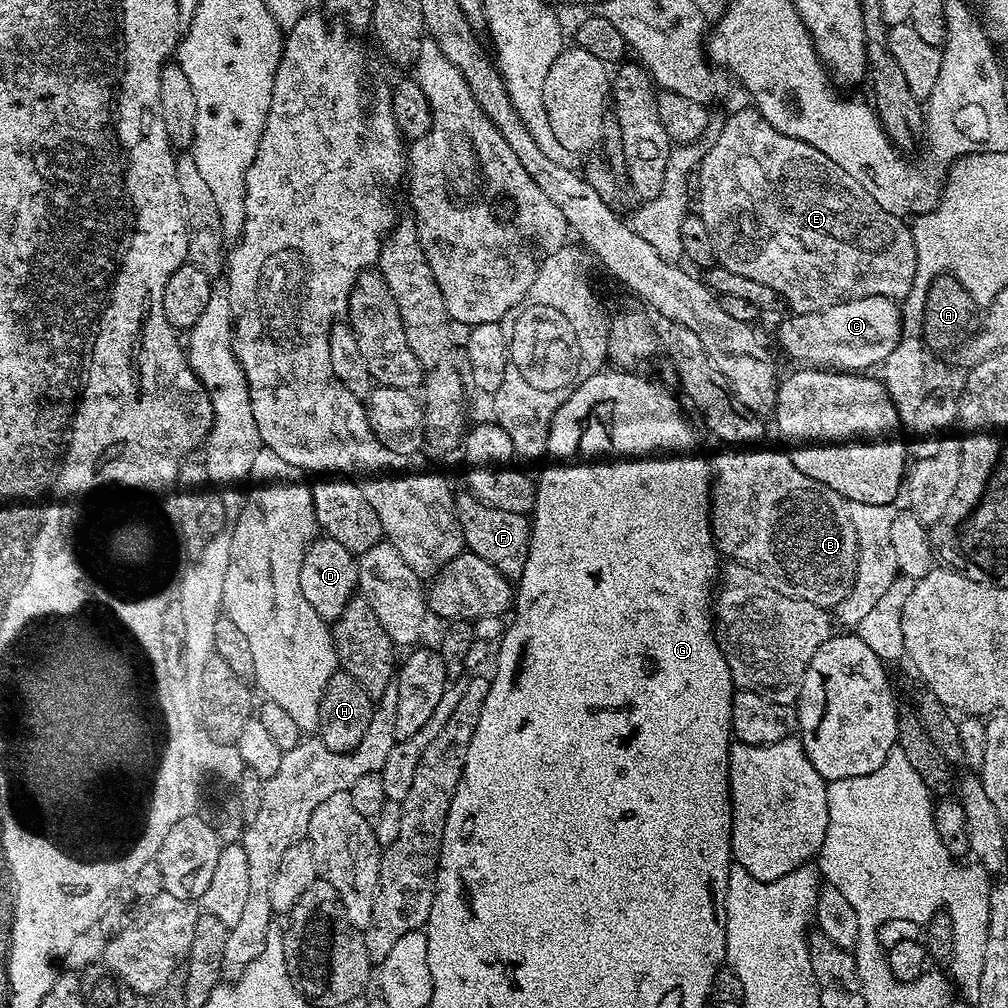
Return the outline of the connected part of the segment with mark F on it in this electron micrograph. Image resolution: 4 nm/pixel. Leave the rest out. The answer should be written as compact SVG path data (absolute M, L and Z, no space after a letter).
M471 491L455 497L456 516L460 520L460 529L464 535L464 547L467 551L478 554L478 558L486 558L490 566L494 566L504 576L518 578L526 566L528 543L530 542L530 520L527 515L503 512L485 504Z

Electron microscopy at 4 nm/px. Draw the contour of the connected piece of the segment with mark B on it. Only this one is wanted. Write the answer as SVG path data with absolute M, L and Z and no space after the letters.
M736 446L731 450L724 450L728 452L720 452L716 457L711 457L710 467L713 482L710 489L710 519L712 521L712 539L716 541L719 555L729 561L750 566L755 572L762 574L762 578L766 578L766 582L770 582L770 586L774 586L774 590L778 590L784 596L793 596L799 600L814 602L814 606L825 610L835 609L836 605L841 604L846 598L846 594L852 592L852 584L856 581L858 542L848 513L849 501L834 490L830 490L830 486L822 486L822 482L802 474L802 470L798 470L798 466L794 466L792 457L787 451L771 452L768 448L760 447L764 446Z

